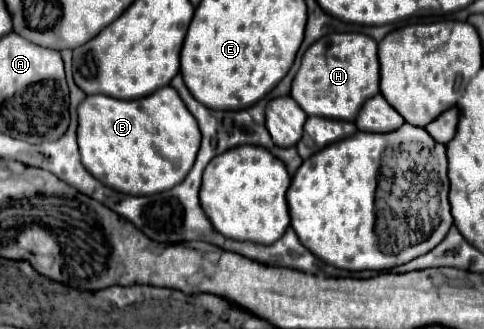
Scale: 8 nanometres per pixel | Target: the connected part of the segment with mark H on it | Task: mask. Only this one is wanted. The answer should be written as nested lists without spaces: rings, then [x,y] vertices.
[[[332,32],[314,42],[302,56],[302,64],[292,82],[290,96],[308,116],[324,116],[352,122],[362,104],[380,92],[378,42],[366,34]]]

